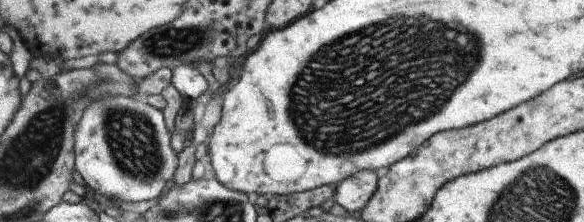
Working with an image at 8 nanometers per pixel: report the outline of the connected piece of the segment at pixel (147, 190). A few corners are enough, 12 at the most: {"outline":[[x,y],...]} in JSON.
{"outline":[[93,101],[76,169],[113,201],[159,197],[180,153],[163,111]]}

